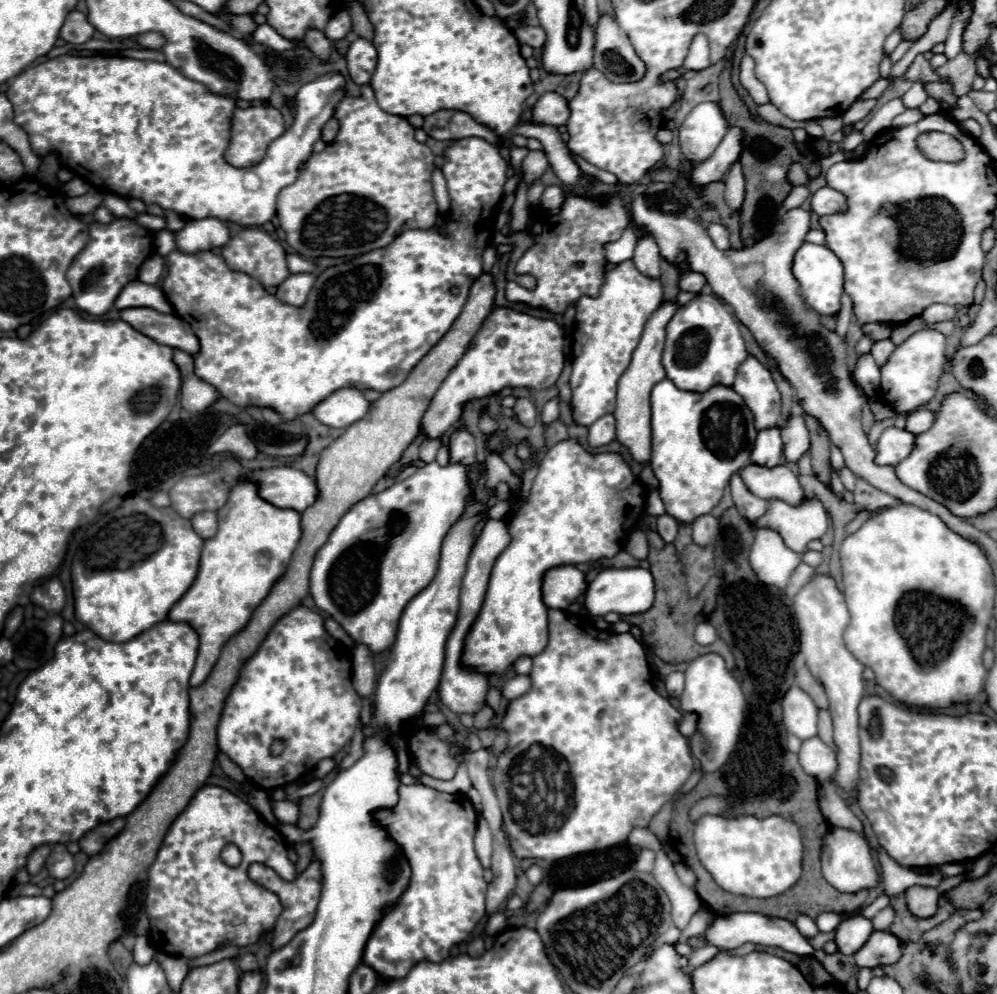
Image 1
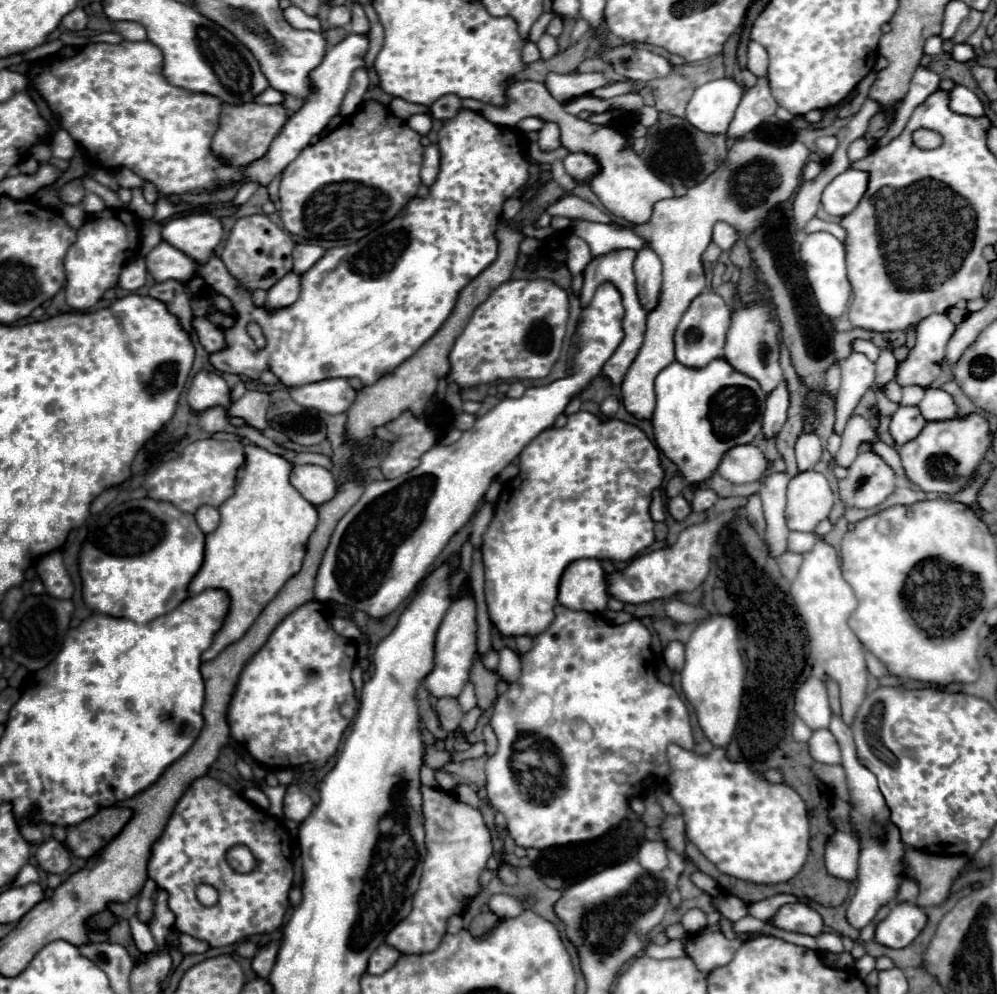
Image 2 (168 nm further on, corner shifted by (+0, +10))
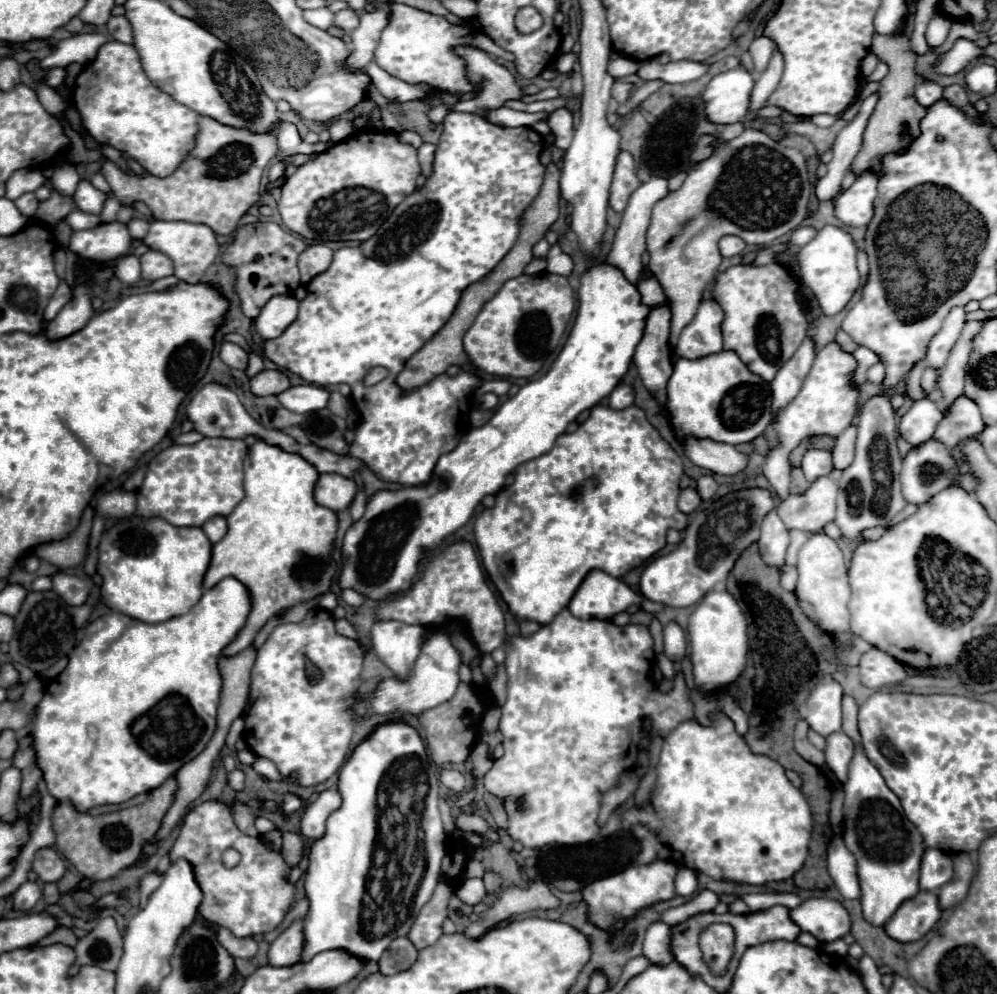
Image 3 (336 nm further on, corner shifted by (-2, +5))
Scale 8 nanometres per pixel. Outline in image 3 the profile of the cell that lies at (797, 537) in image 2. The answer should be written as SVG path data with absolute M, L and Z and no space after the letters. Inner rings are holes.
M790 530L790 546L788 546L788 554L786 554L786 564L796 566L798 560L798 552L802 548L802 544L808 540L808 534L802 530Z

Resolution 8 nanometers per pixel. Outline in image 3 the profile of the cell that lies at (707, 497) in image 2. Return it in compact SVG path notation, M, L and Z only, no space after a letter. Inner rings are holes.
M706 474L706 476L698 478L698 494L702 496L702 500L710 500L714 496L716 488L718 488L718 484L712 478L712 474Z

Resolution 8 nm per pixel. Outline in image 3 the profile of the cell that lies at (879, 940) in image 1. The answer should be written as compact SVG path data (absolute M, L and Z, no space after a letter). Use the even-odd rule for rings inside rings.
M920 890L914 898L906 900L886 922L886 932L890 938L898 942L914 942L920 940L940 918L938 894Z

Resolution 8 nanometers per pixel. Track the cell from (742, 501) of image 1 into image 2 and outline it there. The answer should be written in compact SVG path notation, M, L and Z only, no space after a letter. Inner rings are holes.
M754 493L748 497L748 503L746 503L746 517L750 521L750 525L762 535L764 533L764 517L762 517L762 503L760 503L760 495Z

